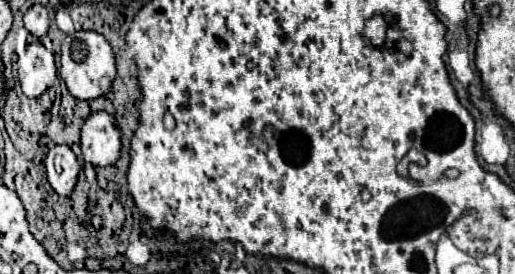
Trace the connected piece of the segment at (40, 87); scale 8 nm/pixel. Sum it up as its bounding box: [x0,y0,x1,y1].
[18,41,56,97]

